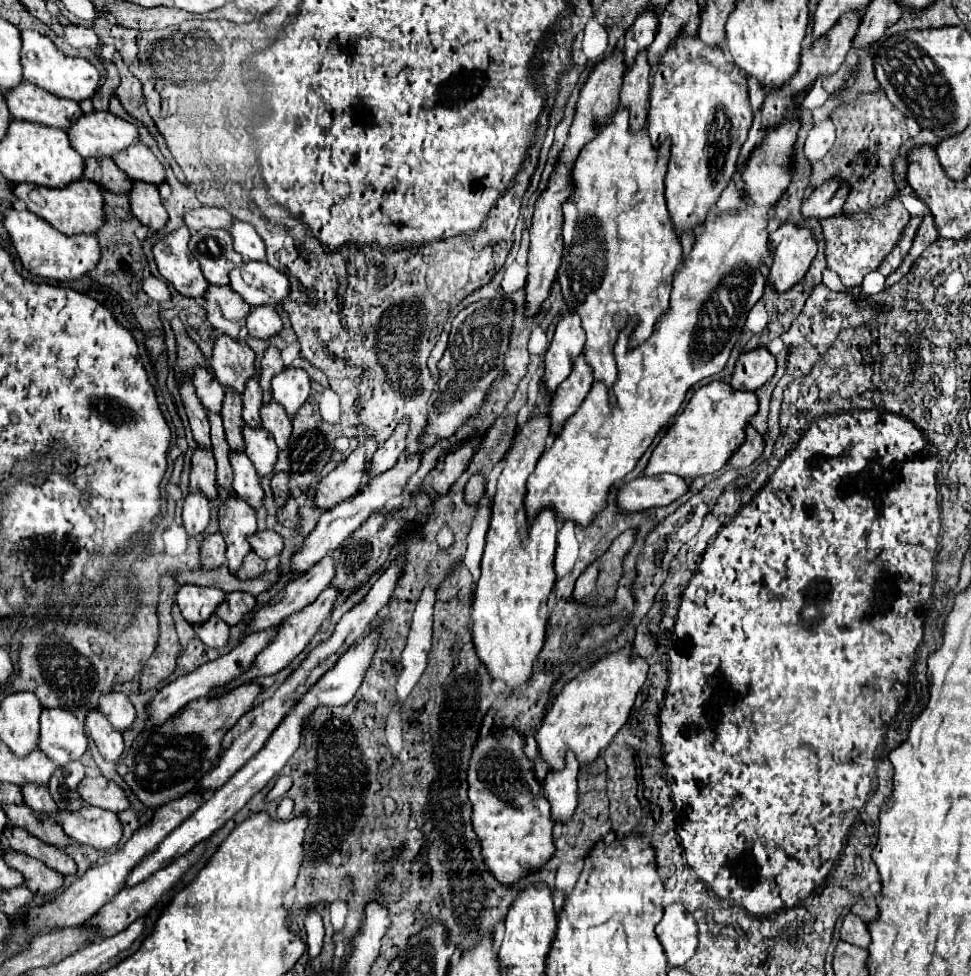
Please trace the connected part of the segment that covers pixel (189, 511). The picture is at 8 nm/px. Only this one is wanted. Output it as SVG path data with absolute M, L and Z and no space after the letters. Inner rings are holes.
M189 492L183 502L183 526L191 538L201 538L211 520L209 502L199 492Z

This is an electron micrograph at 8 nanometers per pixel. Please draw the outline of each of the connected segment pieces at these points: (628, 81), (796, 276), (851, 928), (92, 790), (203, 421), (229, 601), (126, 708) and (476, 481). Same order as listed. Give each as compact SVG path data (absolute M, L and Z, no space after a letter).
M641 50L633 66L625 72L621 88L621 108L627 108L631 114L629 128L633 132L645 128L647 124L647 100L651 92L649 76L651 76L651 66L645 60L645 50Z
M781 224L769 236L769 244L773 248L773 264L761 264L759 270L767 278L771 288L777 294L783 294L805 278L817 254L817 242L805 228Z
M847 914L843 918L843 926L841 926L841 938L853 946L859 948L867 948L871 944L871 934L869 934L869 926L867 922L863 922L859 916L855 914Z
M105 776L85 778L81 782L79 792L87 804L93 804L97 808L105 808L111 812L123 812L131 806L125 790L119 788L113 780L107 780Z
M189 380L181 382L181 396L187 408L187 416L189 416L189 424L195 436L195 442L201 448L211 448L211 436L209 436L209 416L201 404L201 400L195 394L195 388Z
M231 592L225 598L225 604L221 604L221 608L217 610L217 616L221 616L229 626L237 626L255 608L255 604L257 600L251 594Z
M111 692L101 696L99 710L105 714L105 718L119 730L125 732L133 726L135 722L135 708L129 702L129 698L121 692Z
M475 472L465 486L465 502L471 506L479 506L479 502L487 496L485 486L487 486L487 482L485 482L483 472Z

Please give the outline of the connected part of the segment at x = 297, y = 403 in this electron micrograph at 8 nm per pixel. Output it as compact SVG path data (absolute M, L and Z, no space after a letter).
M285 368L285 372L273 378L271 386L273 398L285 408L287 416L293 418L309 398L311 378L301 368Z

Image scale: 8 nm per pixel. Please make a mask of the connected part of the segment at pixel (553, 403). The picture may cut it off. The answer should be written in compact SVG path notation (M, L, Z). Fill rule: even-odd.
M583 354L575 360L573 364L573 372L569 374L569 378L565 380L565 384L561 384L553 394L551 400L547 404L549 410L549 434L551 438L555 438L563 424L569 420L569 416L573 416L573 412L579 410L579 406L583 404L585 396L589 394L593 384L593 374L591 368L587 366Z

